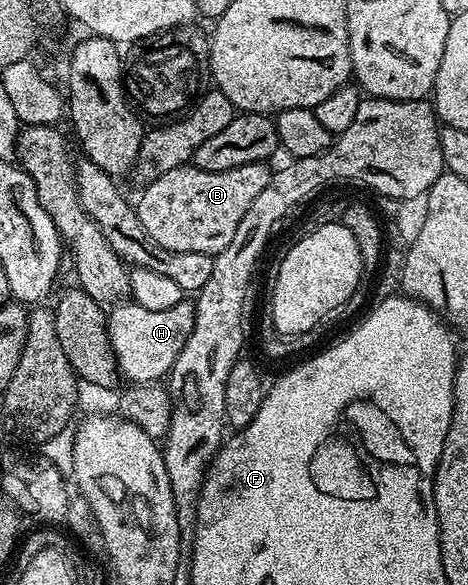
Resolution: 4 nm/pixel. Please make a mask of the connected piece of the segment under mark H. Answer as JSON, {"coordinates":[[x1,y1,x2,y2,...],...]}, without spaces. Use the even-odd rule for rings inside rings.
{"coordinates":[[186,297,172,305,172,309,144,309,135,301,123,301,111,306,106,327,119,372,125,378,127,375,134,385,165,380,174,368,176,357,180,357,180,349,184,349,184,341,188,341,193,324,194,303]]}

